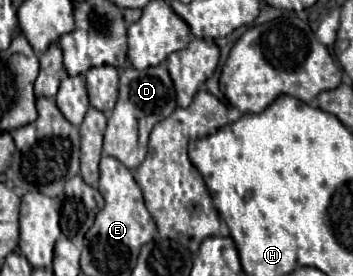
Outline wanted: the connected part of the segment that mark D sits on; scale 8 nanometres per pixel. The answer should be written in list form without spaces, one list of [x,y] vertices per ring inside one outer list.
[[[164,65],[148,67],[144,71],[120,71],[120,93],[108,127],[104,131],[104,153],[122,161],[128,169],[136,169],[148,149],[148,135],[152,127],[166,119],[176,109],[176,91],[170,73]]]

